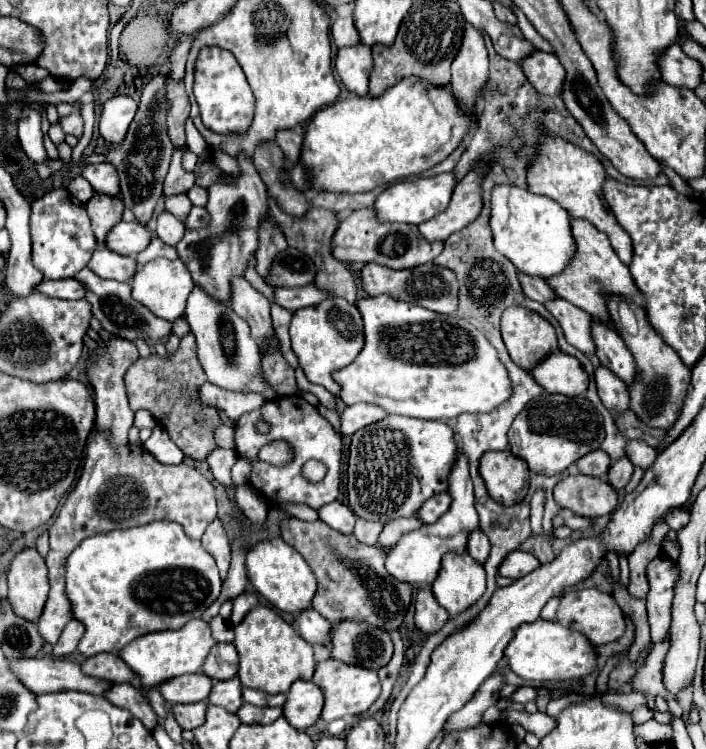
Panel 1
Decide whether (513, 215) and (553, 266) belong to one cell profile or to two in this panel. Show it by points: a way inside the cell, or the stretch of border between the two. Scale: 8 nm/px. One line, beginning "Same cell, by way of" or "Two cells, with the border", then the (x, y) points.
Same cell, by way of (526, 243)

